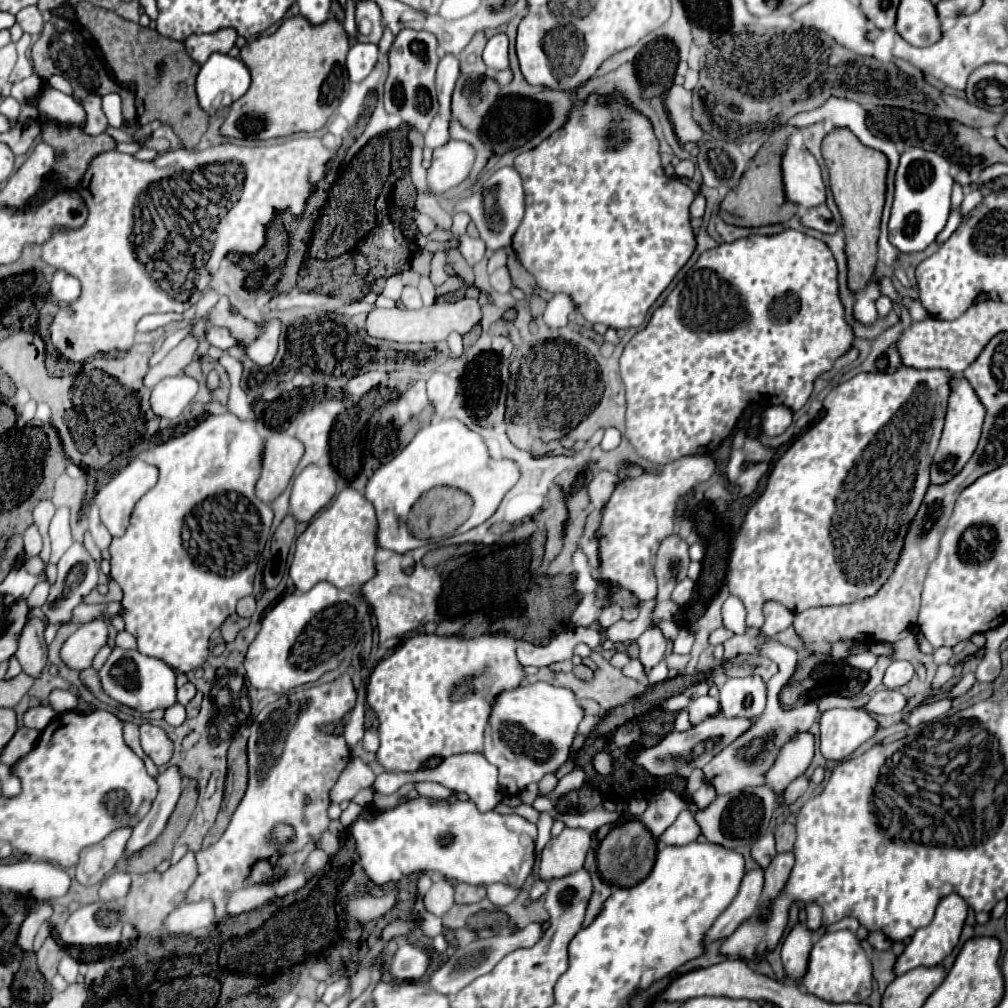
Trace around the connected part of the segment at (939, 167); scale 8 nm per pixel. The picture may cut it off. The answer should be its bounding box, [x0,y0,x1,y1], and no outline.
[889,148,953,254]

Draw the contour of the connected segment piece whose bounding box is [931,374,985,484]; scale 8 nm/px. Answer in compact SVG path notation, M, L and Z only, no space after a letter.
M953 374L949 384L953 384L953 392L949 394L943 436L939 440L939 448L937 448L935 460L931 464L931 484L947 484L953 476L957 476L957 472L961 472L961 468L969 462L969 458L973 456L973 452L977 448L983 418L985 418L985 408L981 406L977 394L973 392L971 384L963 376Z

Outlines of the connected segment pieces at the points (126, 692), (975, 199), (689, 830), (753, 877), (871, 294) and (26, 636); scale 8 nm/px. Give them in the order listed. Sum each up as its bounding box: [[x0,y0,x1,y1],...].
[[99,648,175,712],[959,186,981,214],[659,810,701,846],[707,870,763,942],[853,280,881,326],[15,616,47,678]]

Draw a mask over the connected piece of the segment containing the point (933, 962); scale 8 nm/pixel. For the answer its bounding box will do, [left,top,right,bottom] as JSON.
[893,894,967,976]

